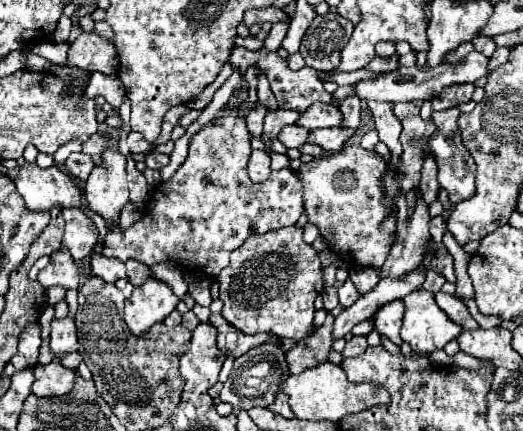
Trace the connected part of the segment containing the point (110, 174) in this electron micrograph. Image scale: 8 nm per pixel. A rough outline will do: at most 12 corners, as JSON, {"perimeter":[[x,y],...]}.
{"perimeter":[[105,122],[98,133],[111,137],[103,165],[85,181],[93,213],[117,225],[129,201],[119,133]]}

